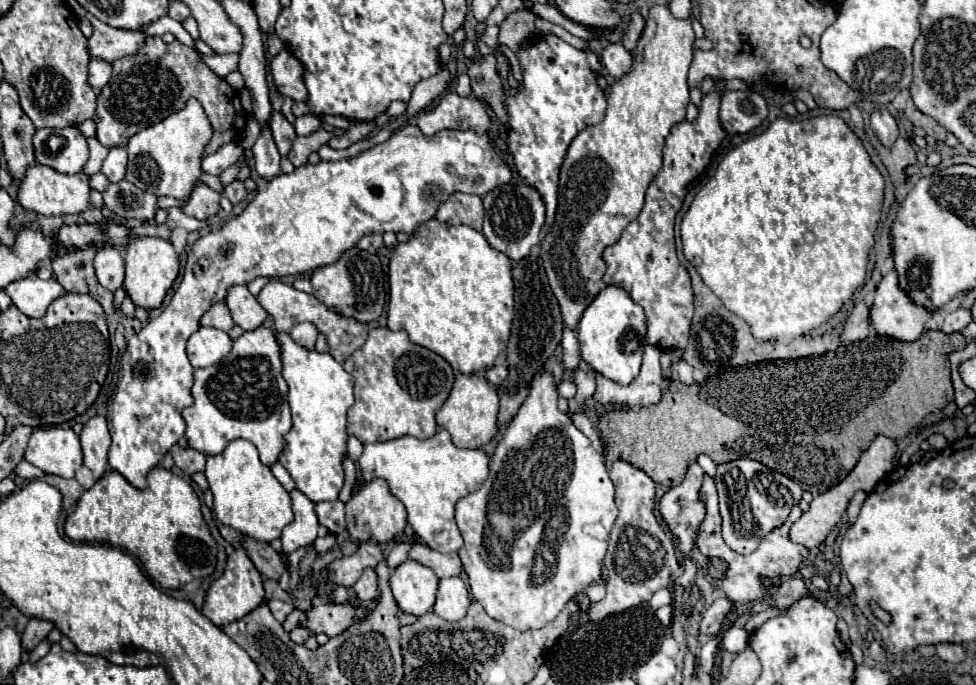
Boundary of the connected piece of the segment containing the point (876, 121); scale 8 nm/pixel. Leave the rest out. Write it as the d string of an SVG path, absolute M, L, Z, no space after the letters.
M883 106L883 108L875 108L871 112L871 128L875 130L875 134L879 136L883 146L891 146L897 136L899 136L899 126L897 120L893 118L893 114Z

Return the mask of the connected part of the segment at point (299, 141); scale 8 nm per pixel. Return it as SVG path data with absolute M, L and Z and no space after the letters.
M319 128L317 132L309 134L309 136L297 136L293 140L293 146L291 146L291 152L289 152L289 160L295 164L295 166L303 166L307 162L307 156L311 152L315 152L319 146L327 144L331 136L339 136L343 134L343 130L335 130L335 132L327 132L323 128Z

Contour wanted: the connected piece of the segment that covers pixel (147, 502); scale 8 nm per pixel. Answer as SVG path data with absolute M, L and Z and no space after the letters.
M155 466L147 474L145 490L137 490L135 486L131 486L119 472L107 472L93 484L93 488L81 494L75 512L67 516L63 530L73 542L107 542L111 546L127 550L129 554L139 558L147 574L163 588L179 588L191 582L193 578L211 576L215 570L217 546L201 516L201 506L195 490L183 478L175 476L173 472L161 466Z

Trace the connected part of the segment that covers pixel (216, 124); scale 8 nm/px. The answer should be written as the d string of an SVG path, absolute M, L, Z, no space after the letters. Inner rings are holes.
M157 36L147 38L137 54L113 62L113 78L97 96L95 136L107 148L127 146L129 138L137 132L183 110L189 98L197 98L201 102L213 126L213 138L205 146L203 156L217 152L231 140L241 140L241 134L245 130L245 110L241 108L239 94L201 60L195 48L185 46L179 40L165 44Z

